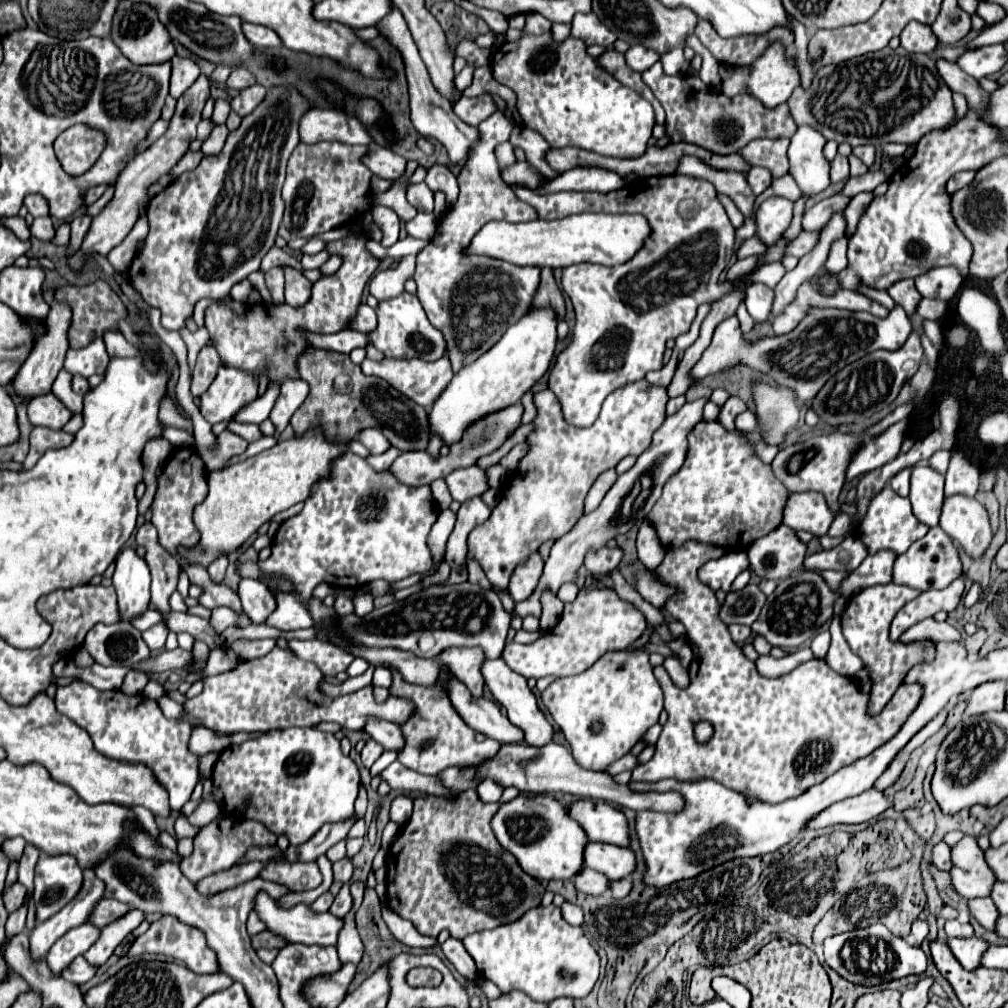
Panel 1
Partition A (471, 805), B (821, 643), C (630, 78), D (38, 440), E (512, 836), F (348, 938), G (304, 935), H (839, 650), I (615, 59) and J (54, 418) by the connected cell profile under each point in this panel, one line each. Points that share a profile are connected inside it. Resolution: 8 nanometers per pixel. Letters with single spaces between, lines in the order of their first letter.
A
B
C I
D
E
F
G
H
J

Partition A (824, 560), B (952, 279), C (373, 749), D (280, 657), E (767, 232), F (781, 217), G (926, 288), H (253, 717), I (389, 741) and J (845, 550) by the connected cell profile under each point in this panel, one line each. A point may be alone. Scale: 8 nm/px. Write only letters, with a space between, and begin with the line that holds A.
A J
B G
C
D H
E F
I

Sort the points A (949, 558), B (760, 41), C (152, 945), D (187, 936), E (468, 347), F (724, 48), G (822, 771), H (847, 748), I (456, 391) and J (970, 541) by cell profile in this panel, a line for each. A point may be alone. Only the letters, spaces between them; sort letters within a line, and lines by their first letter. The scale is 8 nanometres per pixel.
A
B F
C D
E
G H
I
J

